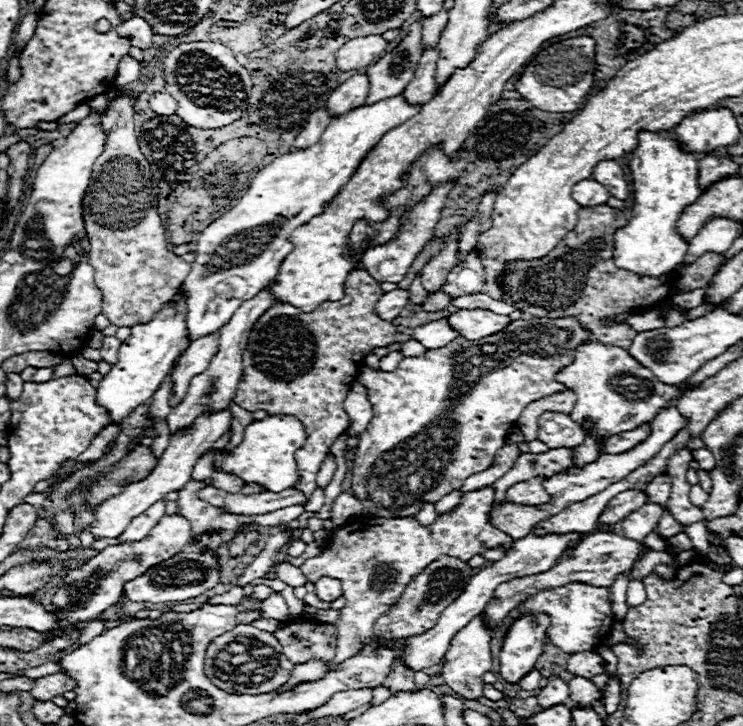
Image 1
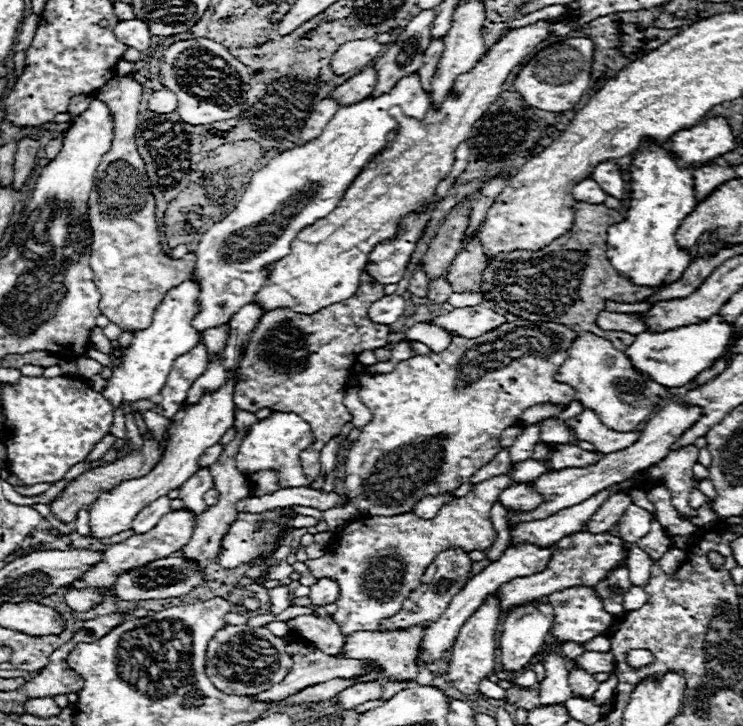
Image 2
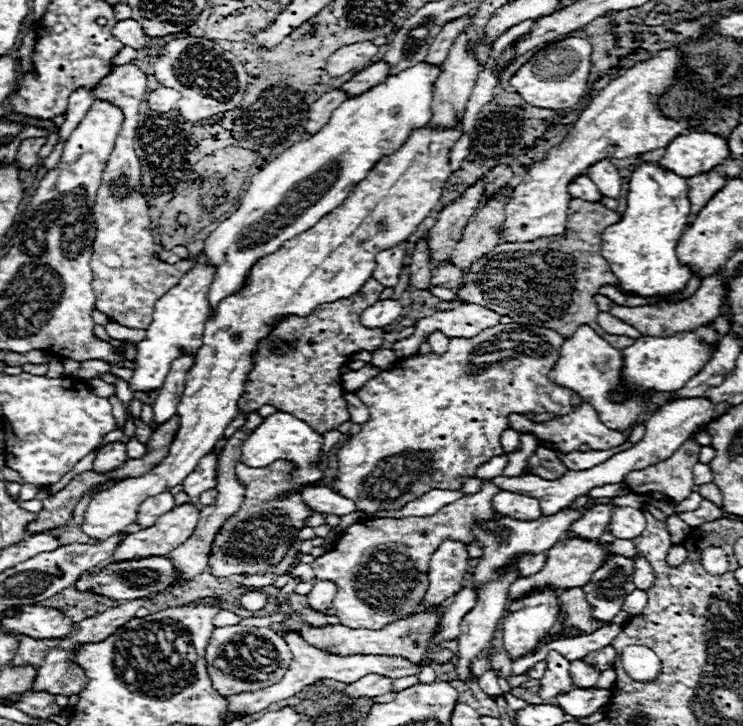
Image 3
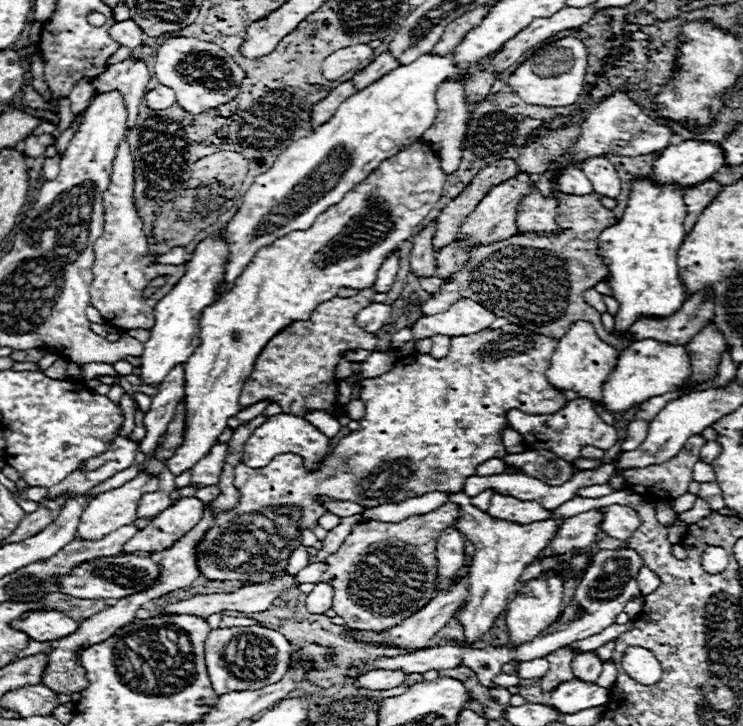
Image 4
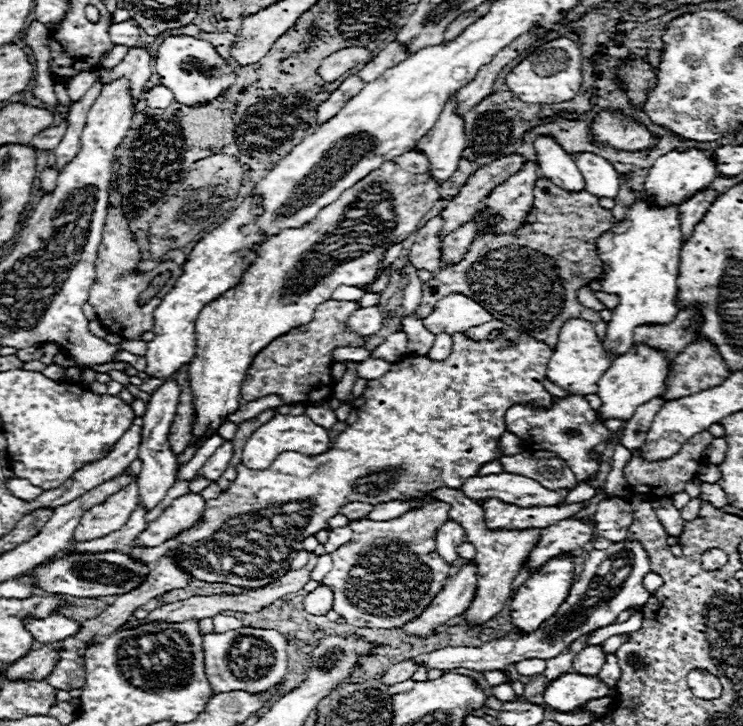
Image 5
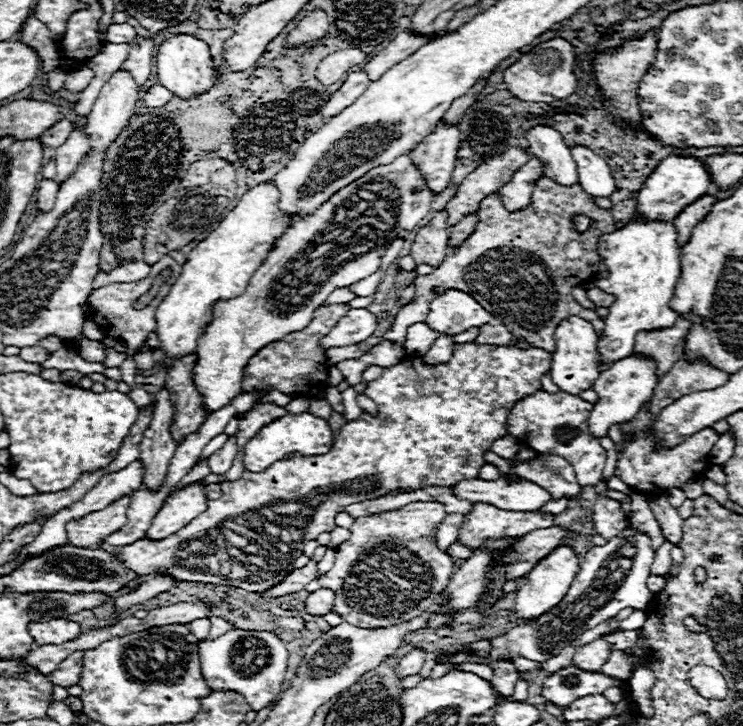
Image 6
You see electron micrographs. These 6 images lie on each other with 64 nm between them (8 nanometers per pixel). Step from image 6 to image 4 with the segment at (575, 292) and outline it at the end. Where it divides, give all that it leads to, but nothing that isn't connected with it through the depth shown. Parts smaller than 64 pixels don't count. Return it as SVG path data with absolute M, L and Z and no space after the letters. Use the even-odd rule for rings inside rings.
M594 288L587 290L584 292L585 301L595 308L598 312L604 313L607 311L606 305L602 300L602 295L594 290Z

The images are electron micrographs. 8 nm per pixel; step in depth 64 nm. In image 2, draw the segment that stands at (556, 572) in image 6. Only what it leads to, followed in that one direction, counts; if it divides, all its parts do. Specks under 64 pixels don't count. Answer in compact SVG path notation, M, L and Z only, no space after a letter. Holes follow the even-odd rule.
M534 600L522 606L510 608L504 618L504 628L502 628L502 638L500 638L504 668L512 672L522 672L522 668L530 662L530 658L540 652L544 638L550 632L552 624L554 624L554 608L546 602Z

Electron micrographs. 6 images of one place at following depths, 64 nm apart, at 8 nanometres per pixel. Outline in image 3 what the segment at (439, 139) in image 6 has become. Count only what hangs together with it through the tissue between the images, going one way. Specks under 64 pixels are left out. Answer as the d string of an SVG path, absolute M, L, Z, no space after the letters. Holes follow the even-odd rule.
M462 32L452 50L448 52L448 58L442 62L444 72L434 82L434 100L432 100L432 122L430 126L442 126L442 128L456 128L458 120L464 116L466 102L472 94L472 88L478 80L478 60L474 58L474 50L470 46L470 34Z

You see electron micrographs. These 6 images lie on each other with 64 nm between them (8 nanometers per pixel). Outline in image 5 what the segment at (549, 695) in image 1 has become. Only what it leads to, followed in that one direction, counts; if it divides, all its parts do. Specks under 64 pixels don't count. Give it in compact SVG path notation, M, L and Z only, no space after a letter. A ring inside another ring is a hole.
M584 634L584 638L574 640L566 650L562 650L562 654L546 660L544 676L546 676L548 682L552 682L554 678L558 678L560 674L570 672L570 668L572 668L572 658L578 654L578 650L582 650L582 648L588 644L588 638L590 638L590 634Z

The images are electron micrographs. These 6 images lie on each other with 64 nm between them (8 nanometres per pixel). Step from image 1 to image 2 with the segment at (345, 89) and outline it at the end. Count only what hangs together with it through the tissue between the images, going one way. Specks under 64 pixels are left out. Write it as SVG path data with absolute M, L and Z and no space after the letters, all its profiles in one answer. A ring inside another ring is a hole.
M370 66L366 70L362 70L360 74L352 76L350 80L346 80L344 84L340 84L332 96L338 100L338 104L354 104L360 102L362 98L366 98L366 94L370 94L376 86L376 70Z

